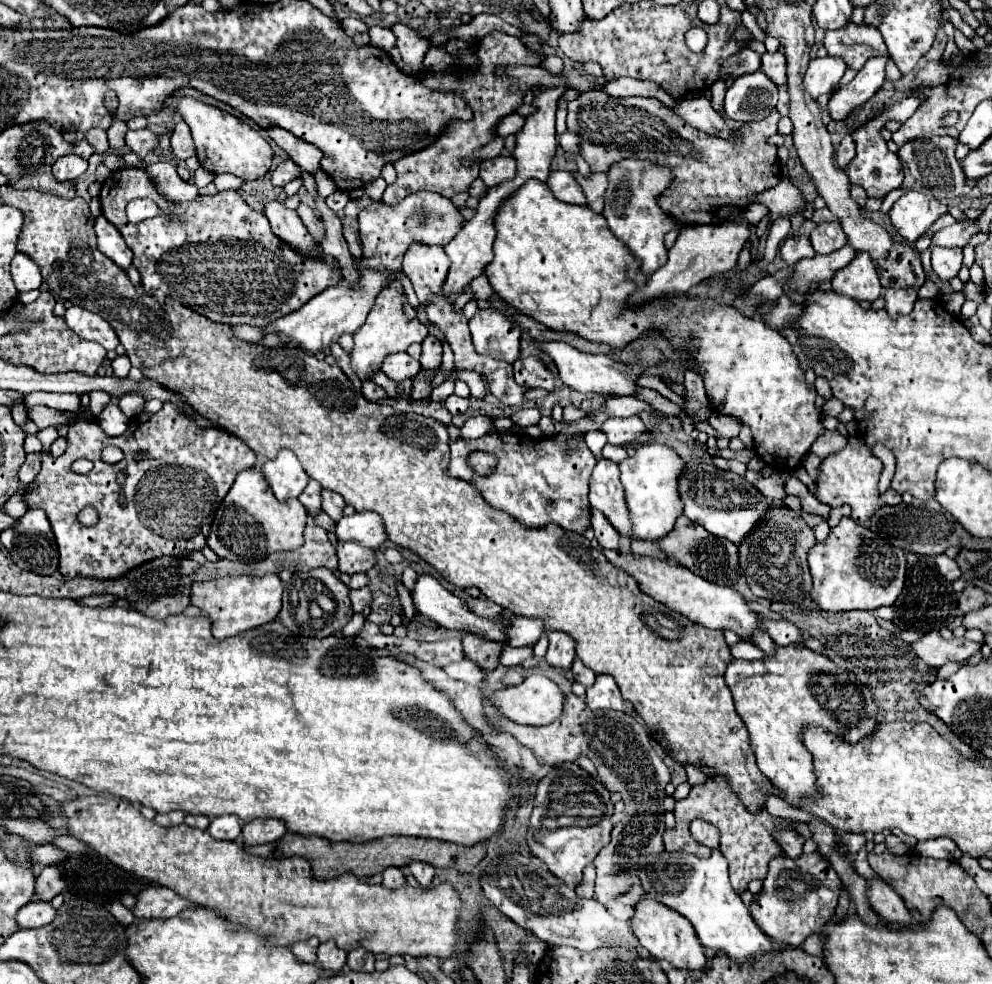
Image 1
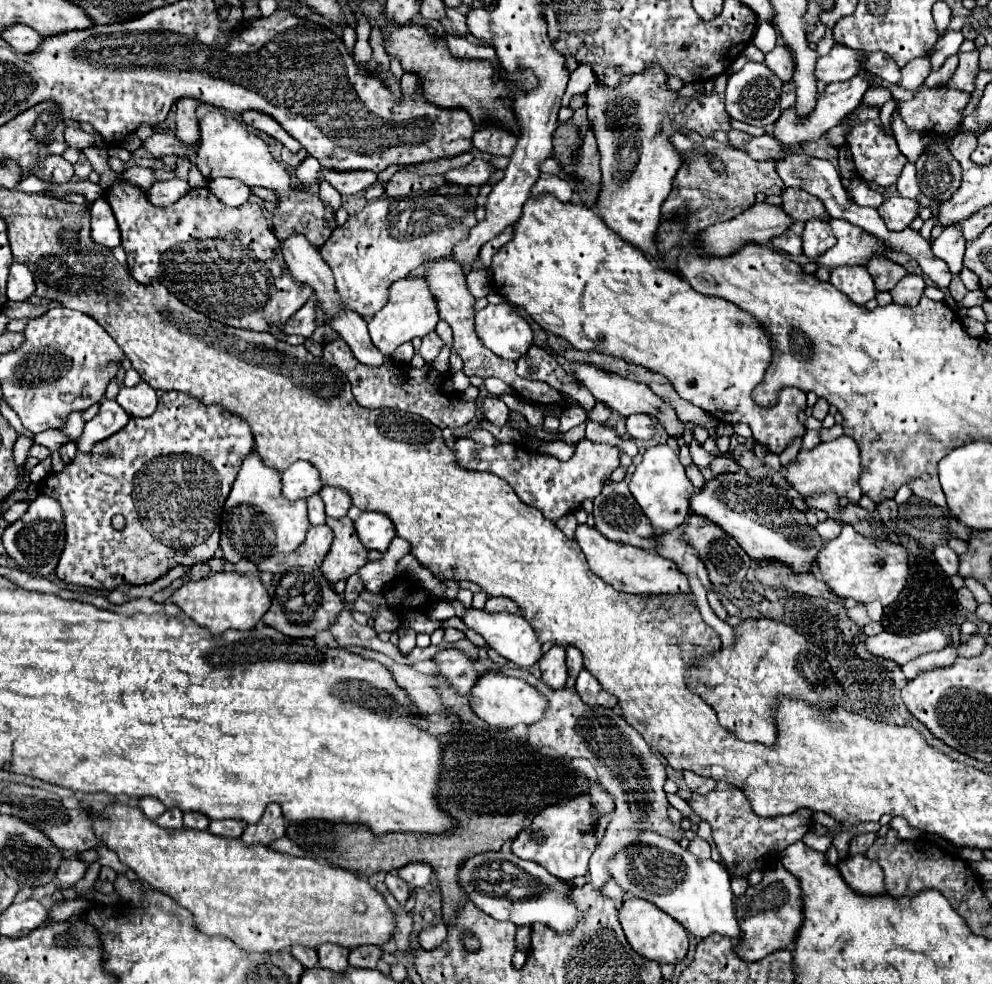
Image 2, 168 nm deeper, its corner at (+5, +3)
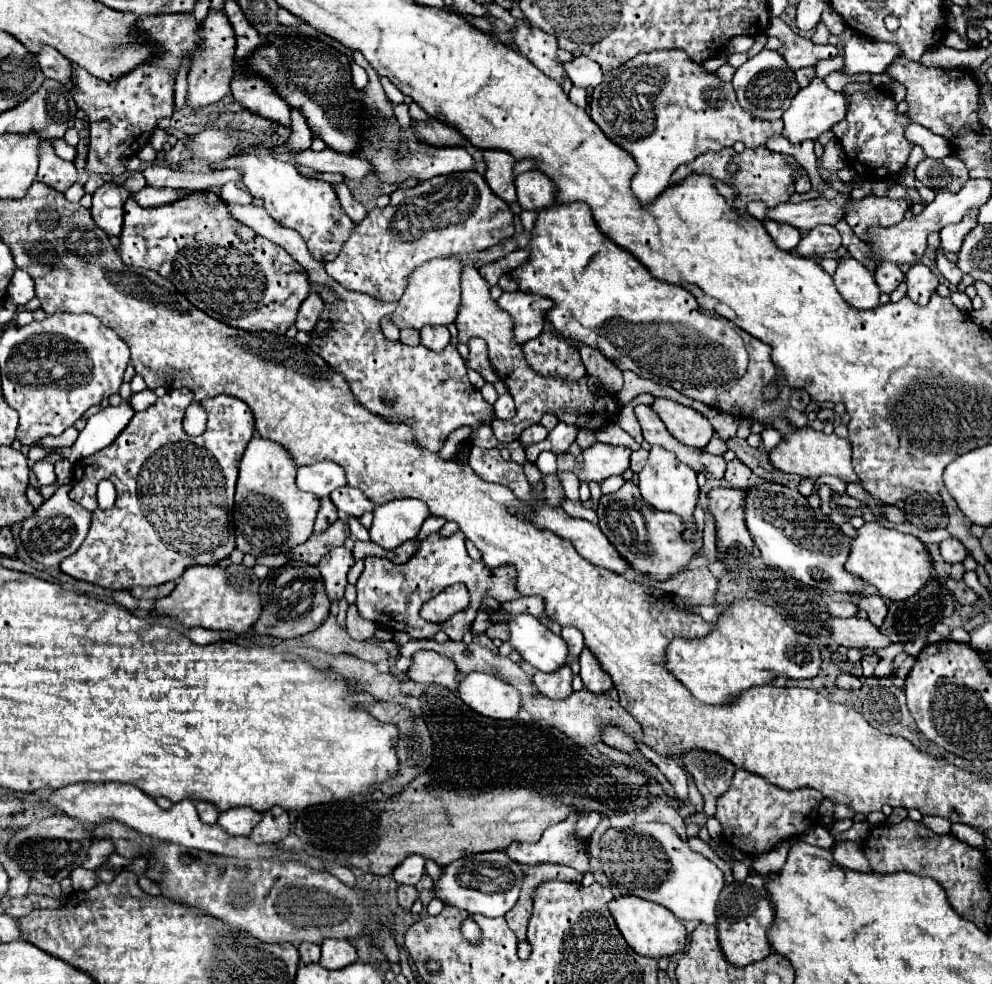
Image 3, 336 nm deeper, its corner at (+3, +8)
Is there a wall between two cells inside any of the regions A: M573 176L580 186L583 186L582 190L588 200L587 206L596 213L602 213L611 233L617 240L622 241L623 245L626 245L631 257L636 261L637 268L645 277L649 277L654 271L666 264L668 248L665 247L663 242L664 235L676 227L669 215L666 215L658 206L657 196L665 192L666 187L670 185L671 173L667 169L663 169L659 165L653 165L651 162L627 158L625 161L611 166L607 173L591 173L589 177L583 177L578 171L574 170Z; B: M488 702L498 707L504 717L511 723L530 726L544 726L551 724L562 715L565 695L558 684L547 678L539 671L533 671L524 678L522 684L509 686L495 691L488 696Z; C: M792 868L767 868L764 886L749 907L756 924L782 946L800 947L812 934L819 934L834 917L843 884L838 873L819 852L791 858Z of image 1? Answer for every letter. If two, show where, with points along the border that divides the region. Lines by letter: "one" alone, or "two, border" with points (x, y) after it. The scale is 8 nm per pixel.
A: two, border (607, 173), (608, 184), (604, 193), (602, 212)
B: one
C: one

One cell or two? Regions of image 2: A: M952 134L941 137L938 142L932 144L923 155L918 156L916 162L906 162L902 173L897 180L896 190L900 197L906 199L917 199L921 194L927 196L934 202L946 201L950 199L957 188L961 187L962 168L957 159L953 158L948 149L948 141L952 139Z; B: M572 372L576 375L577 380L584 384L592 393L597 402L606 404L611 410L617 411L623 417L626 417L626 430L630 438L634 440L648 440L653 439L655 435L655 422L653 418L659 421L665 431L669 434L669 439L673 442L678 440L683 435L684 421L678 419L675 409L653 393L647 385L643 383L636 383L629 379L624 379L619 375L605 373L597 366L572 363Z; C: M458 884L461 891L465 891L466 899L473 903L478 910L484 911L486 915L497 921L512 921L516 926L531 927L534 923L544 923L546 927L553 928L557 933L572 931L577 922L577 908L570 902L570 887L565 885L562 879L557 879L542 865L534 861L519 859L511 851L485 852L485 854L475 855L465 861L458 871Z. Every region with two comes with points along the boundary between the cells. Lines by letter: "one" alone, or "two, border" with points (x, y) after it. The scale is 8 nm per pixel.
A: two, border (916, 162), (915, 178), (922, 193)
B: two, border (626, 417), (633, 413), (644, 413), (652, 418)
C: one

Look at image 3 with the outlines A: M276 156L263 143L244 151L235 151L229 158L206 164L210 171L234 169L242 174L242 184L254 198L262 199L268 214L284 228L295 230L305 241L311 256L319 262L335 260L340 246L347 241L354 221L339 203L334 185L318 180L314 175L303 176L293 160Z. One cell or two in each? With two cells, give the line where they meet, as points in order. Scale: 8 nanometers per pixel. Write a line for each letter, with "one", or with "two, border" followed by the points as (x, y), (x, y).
A: one

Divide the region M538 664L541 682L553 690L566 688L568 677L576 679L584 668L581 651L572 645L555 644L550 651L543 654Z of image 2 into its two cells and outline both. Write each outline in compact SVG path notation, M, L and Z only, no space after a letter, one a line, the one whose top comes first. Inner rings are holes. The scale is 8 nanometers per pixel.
M555 644L550 651L543 654L539 660L541 682L553 690L566 688L568 667L566 667L566 654L564 646Z
M572 645L564 646L566 654L566 667L568 667L568 677L576 677L584 668L583 666L583 655L577 647Z

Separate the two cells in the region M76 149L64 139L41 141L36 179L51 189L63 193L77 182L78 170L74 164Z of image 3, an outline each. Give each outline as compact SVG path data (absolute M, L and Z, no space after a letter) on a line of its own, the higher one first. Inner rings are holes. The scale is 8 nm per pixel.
M64 139L50 141L50 143L52 146L54 146L54 150L59 158L69 162L74 162L77 148L69 146L69 144L67 144Z
M41 141L38 152L39 165L36 176L38 182L43 182L61 193L77 182L78 170L74 162L59 158L50 141Z

